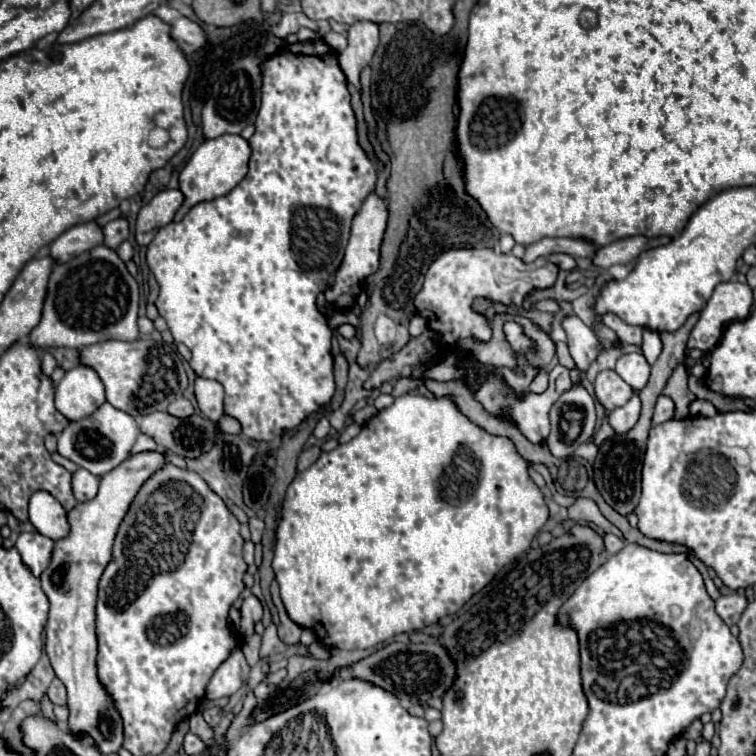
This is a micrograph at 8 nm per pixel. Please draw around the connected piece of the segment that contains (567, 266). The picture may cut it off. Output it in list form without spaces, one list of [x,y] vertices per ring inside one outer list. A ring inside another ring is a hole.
[[[552,253],[548,259],[550,259],[552,263],[558,263],[558,267],[564,269],[564,271],[572,271],[572,269],[576,267],[574,257],[572,257],[572,255],[566,255],[566,253]]]

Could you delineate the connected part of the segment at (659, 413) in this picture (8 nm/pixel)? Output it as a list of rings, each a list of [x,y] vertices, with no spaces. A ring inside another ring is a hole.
[[[660,395],[658,397],[658,403],[656,403],[656,409],[654,409],[654,423],[664,423],[668,419],[674,417],[674,403],[670,397],[666,395]]]

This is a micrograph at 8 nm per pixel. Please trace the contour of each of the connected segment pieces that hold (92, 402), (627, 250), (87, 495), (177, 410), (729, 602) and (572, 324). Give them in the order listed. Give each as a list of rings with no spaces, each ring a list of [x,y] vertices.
[[[76,365],[66,371],[56,387],[56,407],[70,421],[92,415],[104,401],[104,383],[98,373],[86,365]]]
[[[626,237],[626,239],[618,239],[606,247],[600,247],[594,255],[594,263],[602,269],[608,269],[610,265],[626,265],[632,263],[642,251],[650,249],[650,239],[648,237]]]
[[[80,467],[80,469],[72,475],[72,491],[74,491],[74,497],[76,497],[78,501],[94,499],[94,495],[98,493],[98,477]]]
[[[178,397],[178,399],[174,399],[174,401],[168,405],[168,413],[174,415],[174,417],[184,419],[184,417],[190,417],[190,415],[194,413],[194,409],[192,409],[192,403],[190,403],[188,399]]]
[[[732,593],[732,595],[722,595],[716,601],[716,611],[726,625],[734,625],[738,623],[746,605],[748,605],[748,597],[744,593]]]
[[[564,315],[562,317],[562,327],[568,335],[570,355],[574,357],[574,361],[578,365],[578,371],[584,373],[588,369],[588,365],[602,351],[602,345],[596,339],[596,335],[592,333],[592,329],[588,325],[584,325],[584,321],[576,315]]]

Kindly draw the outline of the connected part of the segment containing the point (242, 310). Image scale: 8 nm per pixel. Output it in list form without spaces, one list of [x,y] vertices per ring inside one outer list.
[[[294,43],[282,47],[276,55],[272,55],[266,61],[266,67],[262,67],[262,107],[256,117],[256,133],[250,139],[252,157],[250,157],[250,171],[248,175],[228,193],[222,197],[216,197],[212,201],[202,201],[190,207],[190,211],[184,215],[182,221],[170,223],[162,229],[158,229],[156,237],[150,243],[150,249],[146,253],[146,261],[150,271],[154,273],[160,295],[156,299],[156,307],[160,315],[166,319],[168,329],[176,343],[184,343],[192,351],[190,367],[196,371],[196,375],[206,379],[216,379],[226,389],[226,401],[224,411],[226,415],[234,417],[242,425],[242,433],[254,441],[274,441],[282,435],[286,429],[298,427],[310,413],[314,413],[318,407],[326,405],[334,395],[334,375],[332,375],[332,353],[330,353],[330,337],[332,331],[328,327],[328,319],[318,311],[316,307],[316,295],[320,291],[326,291],[334,283],[334,273],[338,265],[342,263],[344,249],[350,235],[350,221],[360,209],[362,201],[372,193],[376,183],[376,167],[366,157],[362,147],[358,145],[356,137],[356,117],[350,107],[350,93],[346,89],[346,75],[342,73],[338,65],[338,55],[324,43]]]

